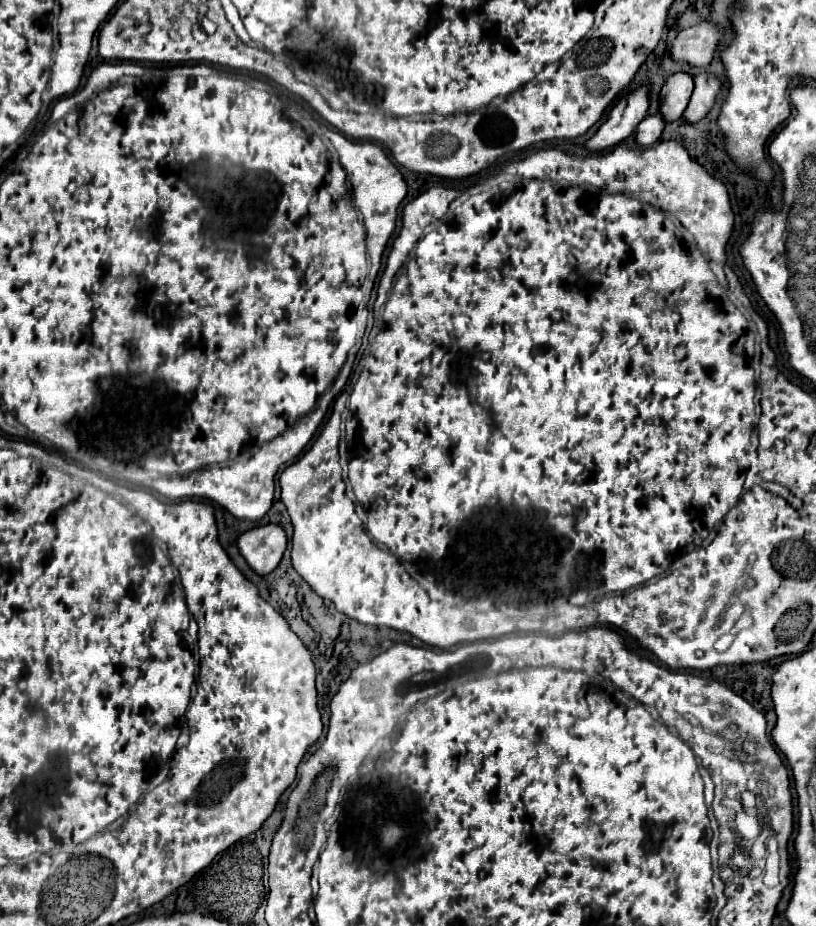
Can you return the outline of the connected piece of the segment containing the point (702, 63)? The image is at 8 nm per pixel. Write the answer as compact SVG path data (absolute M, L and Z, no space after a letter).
M701 22L677 34L671 46L671 58L695 68L705 68L709 66L717 44L719 28L713 22Z

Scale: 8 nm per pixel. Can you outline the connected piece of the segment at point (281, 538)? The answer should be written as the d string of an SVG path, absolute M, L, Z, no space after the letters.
M265 524L241 534L237 546L241 556L247 560L247 564L257 574L265 576L271 574L281 562L287 546L287 538L281 526Z

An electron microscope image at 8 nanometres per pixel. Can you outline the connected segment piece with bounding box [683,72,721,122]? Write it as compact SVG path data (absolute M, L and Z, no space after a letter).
M701 72L699 76L695 76L695 90L693 90L689 106L683 114L683 120L699 122L701 118L705 118L705 114L715 104L715 96L717 96L719 88L721 88L721 82L717 76L707 74L707 72Z

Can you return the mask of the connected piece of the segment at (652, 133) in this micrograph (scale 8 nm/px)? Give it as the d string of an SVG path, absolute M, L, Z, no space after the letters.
M661 114L643 118L643 120L639 122L639 126L635 128L635 142L637 142L639 146L643 146L643 148L653 146L653 144L659 140L659 136L661 136L663 126L665 126L665 122L663 122Z

